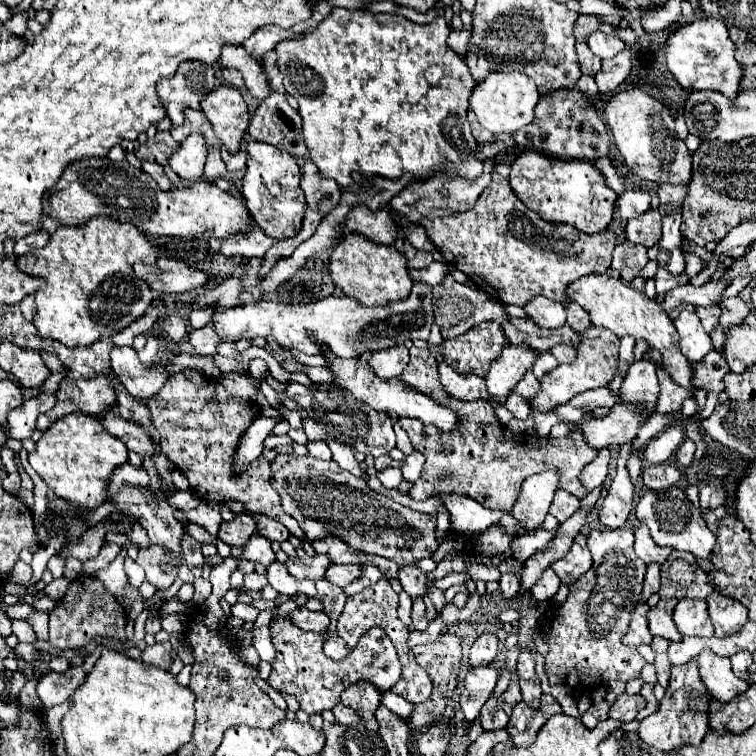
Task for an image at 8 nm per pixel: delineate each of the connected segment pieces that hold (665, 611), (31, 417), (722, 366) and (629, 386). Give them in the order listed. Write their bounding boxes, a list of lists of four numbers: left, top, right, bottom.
[[648,599,682,641],[6,393,56,439],[692,351,728,393],[622,359,658,403]]

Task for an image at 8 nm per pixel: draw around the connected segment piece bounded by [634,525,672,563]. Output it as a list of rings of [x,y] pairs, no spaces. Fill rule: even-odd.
[[[640,525],[640,527],[636,529],[634,537],[636,537],[636,541],[634,541],[634,551],[636,551],[636,555],[638,555],[644,563],[664,563],[666,557],[670,555],[670,551],[672,551],[670,547],[658,547],[658,545],[652,541],[652,537],[650,537],[648,527],[644,527],[644,525]]]

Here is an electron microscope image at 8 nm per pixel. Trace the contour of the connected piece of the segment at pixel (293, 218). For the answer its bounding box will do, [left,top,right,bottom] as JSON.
[242,141,306,239]

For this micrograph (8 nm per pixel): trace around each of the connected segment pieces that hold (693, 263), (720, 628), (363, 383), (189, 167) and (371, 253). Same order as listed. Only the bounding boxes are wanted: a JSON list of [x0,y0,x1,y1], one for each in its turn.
[[686,255,706,277],[706,591,748,637],[320,347,460,431],[168,135,206,181],[328,233,412,305]]

